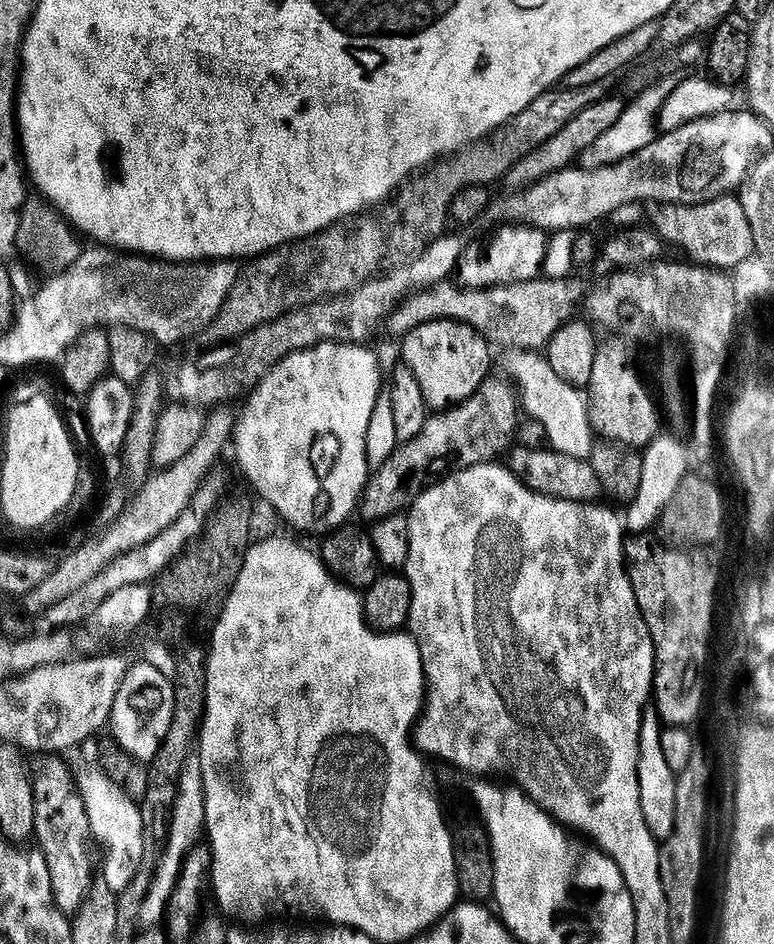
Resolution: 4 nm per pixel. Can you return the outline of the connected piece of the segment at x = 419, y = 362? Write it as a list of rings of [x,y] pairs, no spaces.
[[[453,320],[426,322],[408,336],[403,337],[403,363],[418,378],[422,386],[422,398],[426,398],[429,409],[443,410],[466,402],[485,380],[489,379],[488,367],[492,364],[493,349],[480,333],[470,326]]]

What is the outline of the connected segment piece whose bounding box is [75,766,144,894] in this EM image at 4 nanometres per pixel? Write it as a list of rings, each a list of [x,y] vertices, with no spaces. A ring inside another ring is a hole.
[[[98,766],[84,768],[80,774],[78,772],[75,784],[81,799],[84,800],[86,814],[90,818],[90,826],[93,827],[95,843],[102,849],[102,878],[112,893],[124,892],[130,886],[130,882],[134,882],[134,874],[138,874],[144,857],[144,827],[140,805],[137,801],[131,800]]]

